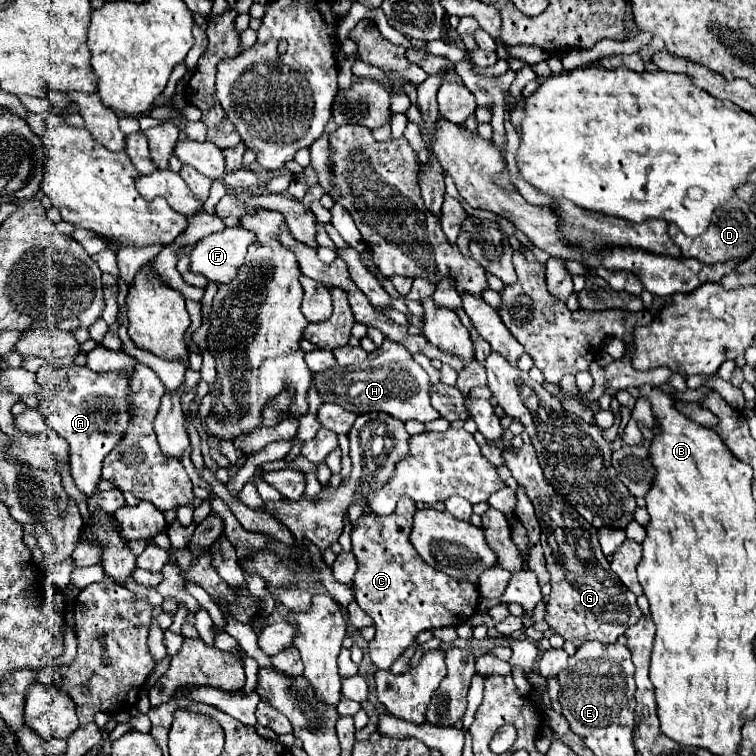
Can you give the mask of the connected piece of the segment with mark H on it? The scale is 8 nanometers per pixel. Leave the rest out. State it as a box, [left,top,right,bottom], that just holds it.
[313,338,439,422]

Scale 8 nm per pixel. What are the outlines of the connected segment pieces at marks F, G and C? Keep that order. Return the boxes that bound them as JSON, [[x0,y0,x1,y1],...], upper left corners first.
[[189,228,255,282],[501,442,643,648],[351,496,479,670]]

